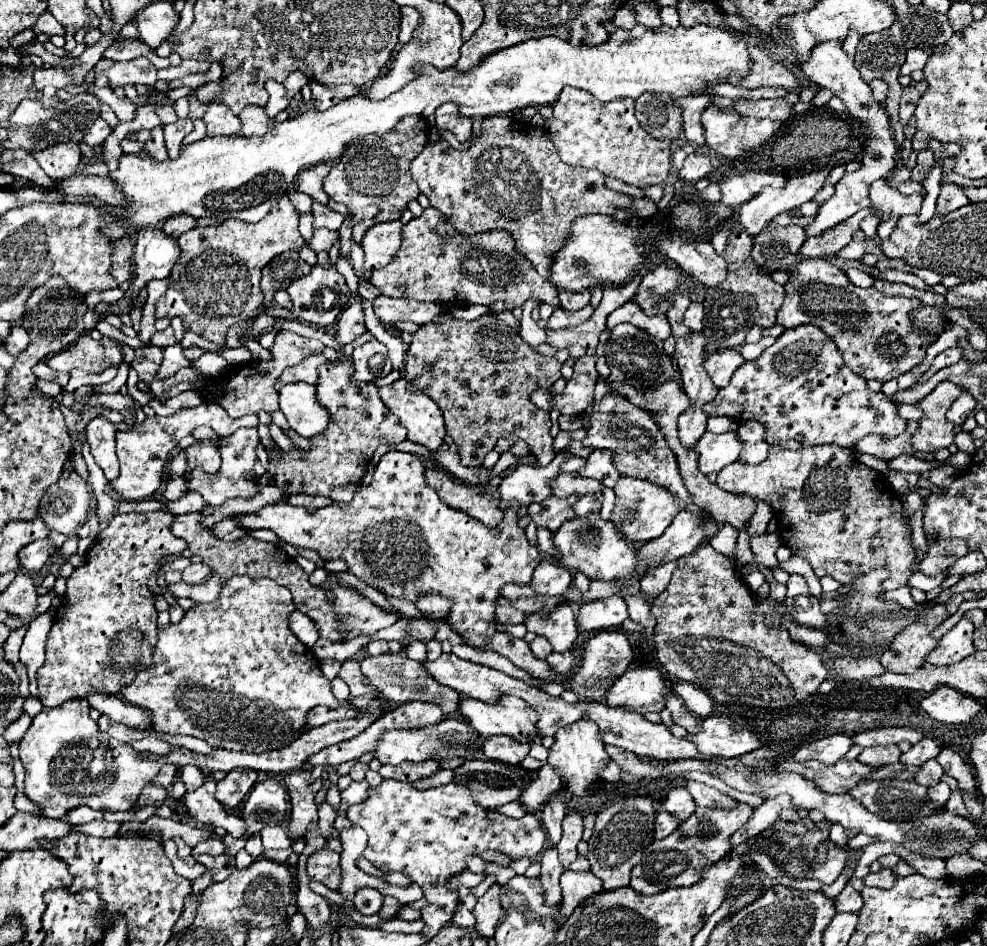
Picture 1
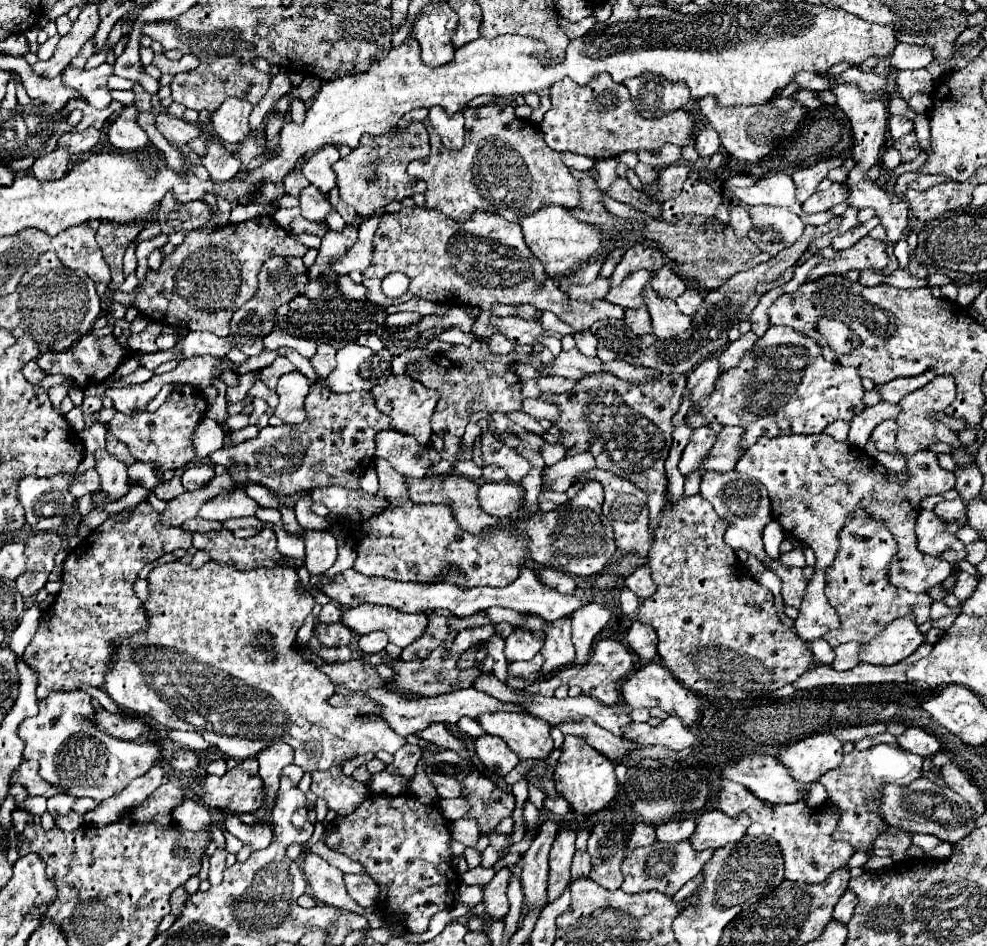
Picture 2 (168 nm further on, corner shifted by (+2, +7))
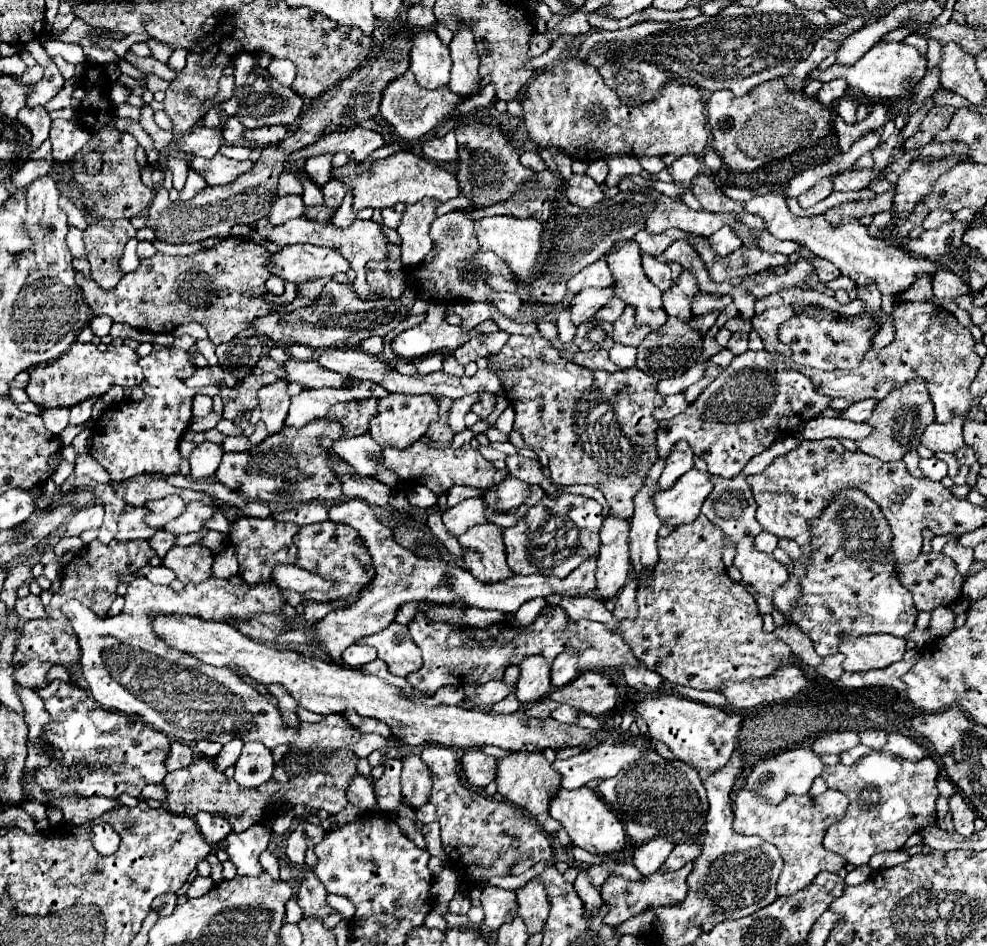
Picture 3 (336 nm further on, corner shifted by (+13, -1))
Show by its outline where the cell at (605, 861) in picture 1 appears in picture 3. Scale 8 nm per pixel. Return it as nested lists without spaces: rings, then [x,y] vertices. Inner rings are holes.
[[[581,870],[581,874],[577,876],[573,888],[577,890],[577,896],[585,902],[585,910],[589,910],[589,914],[593,914],[593,910],[597,910],[597,906],[603,904],[601,900],[601,894],[597,888],[593,888],[589,884],[589,878],[587,878],[587,870]]]

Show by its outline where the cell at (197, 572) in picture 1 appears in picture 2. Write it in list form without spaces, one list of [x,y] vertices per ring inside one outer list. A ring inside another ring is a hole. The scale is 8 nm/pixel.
[[[174,560],[174,562],[162,564],[162,566],[156,566],[148,574],[148,582],[150,582],[150,598],[144,602],[144,608],[148,614],[148,630],[140,632],[132,638],[124,638],[124,644],[132,646],[132,652],[116,652],[112,658],[110,670],[106,674],[104,690],[122,710],[130,710],[138,716],[148,716],[158,726],[162,726],[166,730],[174,728],[174,730],[198,732],[208,744],[216,746],[224,756],[234,758],[234,760],[254,758],[256,752],[272,746],[272,742],[286,742],[294,750],[294,764],[300,766],[304,772],[324,770],[324,768],[330,768],[338,760],[368,754],[368,752],[376,754],[376,752],[384,750],[384,752],[396,754],[406,744],[406,738],[398,736],[384,720],[358,720],[358,718],[354,718],[354,708],[328,706],[326,700],[328,700],[328,696],[332,696],[332,682],[328,682],[328,676],[324,672],[320,672],[318,666],[312,666],[312,662],[304,662],[304,656],[300,654],[300,650],[296,646],[296,632],[302,626],[304,618],[308,614],[312,614],[314,598],[308,592],[304,592],[304,594],[298,592],[300,580],[298,580],[298,574],[294,568],[280,566],[280,568],[256,568],[256,570],[242,572],[242,570],[236,570],[236,566],[222,566],[222,564],[210,560],[202,568],[196,570],[192,564]],[[256,634],[268,634],[272,638],[272,650],[256,650],[256,646],[252,646],[252,642],[256,642]]]

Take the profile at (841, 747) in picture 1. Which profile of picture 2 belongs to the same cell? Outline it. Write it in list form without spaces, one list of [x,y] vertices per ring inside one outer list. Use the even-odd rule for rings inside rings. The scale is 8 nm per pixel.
[[[814,734],[810,738],[798,740],[788,750],[784,750],[780,756],[784,766],[788,766],[790,774],[800,782],[814,782],[818,780],[826,770],[832,770],[842,764],[842,742],[834,734]]]

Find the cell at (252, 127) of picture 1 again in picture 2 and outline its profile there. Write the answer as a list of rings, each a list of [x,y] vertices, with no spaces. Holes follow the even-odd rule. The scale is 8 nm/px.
[[[228,98],[214,114],[212,128],[214,132],[228,144],[238,144],[250,134],[248,118],[252,112],[252,104],[240,98]]]

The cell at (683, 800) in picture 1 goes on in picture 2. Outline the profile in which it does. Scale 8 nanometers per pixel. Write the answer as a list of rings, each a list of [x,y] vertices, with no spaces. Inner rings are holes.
[[[686,816],[682,820],[672,820],[672,822],[664,822],[656,828],[656,840],[660,842],[680,842],[684,838],[690,838],[694,834],[696,828],[696,818],[698,816]]]

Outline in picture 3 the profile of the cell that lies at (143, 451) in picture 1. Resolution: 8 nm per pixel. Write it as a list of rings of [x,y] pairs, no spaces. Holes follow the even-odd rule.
[[[163,348],[159,352],[153,350],[149,356],[139,358],[139,364],[141,364],[143,374],[145,374],[145,378],[141,382],[141,388],[143,388],[143,394],[145,394],[143,400],[139,400],[139,402],[121,402],[121,404],[109,406],[105,410],[105,414],[97,420],[97,426],[95,426],[95,430],[105,430],[105,432],[97,432],[93,436],[91,456],[111,474],[113,482],[121,482],[121,480],[133,478],[133,476],[143,474],[143,472],[149,472],[149,474],[173,474],[175,470],[179,470],[181,456],[177,452],[177,446],[181,442],[181,436],[189,428],[193,398],[197,394],[205,394],[205,396],[217,396],[219,394],[217,386],[205,386],[201,390],[193,390],[193,388],[185,386],[179,372],[183,370],[183,366],[193,366],[193,364],[191,364],[189,354],[185,350],[181,350],[181,348]]]

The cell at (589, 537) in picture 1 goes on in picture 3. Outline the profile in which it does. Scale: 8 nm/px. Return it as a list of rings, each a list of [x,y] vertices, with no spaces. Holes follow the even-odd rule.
[[[545,494],[515,526],[505,528],[503,532],[509,568],[515,574],[569,576],[581,562],[599,552],[599,530],[603,522],[601,510],[601,504],[591,498],[573,494],[549,498],[549,494]]]

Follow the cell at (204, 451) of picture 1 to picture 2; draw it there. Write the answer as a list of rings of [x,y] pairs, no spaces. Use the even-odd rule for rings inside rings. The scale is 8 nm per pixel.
[[[210,464],[188,466],[182,474],[182,484],[186,490],[198,490],[214,478],[214,468]]]

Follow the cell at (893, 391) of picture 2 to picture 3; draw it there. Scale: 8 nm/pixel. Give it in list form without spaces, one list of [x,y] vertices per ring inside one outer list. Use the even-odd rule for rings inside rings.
[[[863,400],[863,402],[855,402],[855,404],[851,404],[849,408],[845,408],[845,410],[839,414],[839,418],[851,420],[851,422],[865,422],[865,420],[871,416],[871,412],[873,412],[875,404],[877,404],[877,400]]]

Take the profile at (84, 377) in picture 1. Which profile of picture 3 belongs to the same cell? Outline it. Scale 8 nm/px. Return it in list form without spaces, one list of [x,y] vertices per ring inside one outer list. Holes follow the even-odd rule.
[[[51,408],[51,410],[43,410],[41,412],[45,428],[51,434],[61,434],[67,428],[69,422],[69,408]]]

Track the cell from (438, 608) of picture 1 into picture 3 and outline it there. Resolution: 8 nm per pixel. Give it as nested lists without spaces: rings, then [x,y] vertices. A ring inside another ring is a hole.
[[[281,564],[273,568],[271,580],[277,582],[277,586],[285,588],[285,590],[295,590],[299,594],[309,592],[309,590],[329,590],[333,584],[323,580],[317,574],[311,574],[307,570],[301,570],[293,564]]]

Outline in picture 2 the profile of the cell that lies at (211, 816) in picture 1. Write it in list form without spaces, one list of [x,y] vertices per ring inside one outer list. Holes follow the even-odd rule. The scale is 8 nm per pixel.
[[[226,814],[224,828],[244,844],[250,844],[252,850],[266,848],[272,842],[272,828],[266,822],[258,822],[254,826],[254,824],[244,824],[236,814]]]

